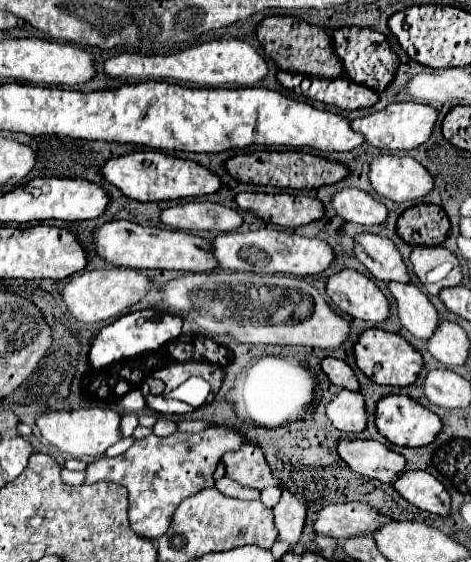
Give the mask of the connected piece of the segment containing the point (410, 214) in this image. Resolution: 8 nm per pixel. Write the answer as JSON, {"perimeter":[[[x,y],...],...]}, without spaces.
{"perimeter":[[[416,204],[400,214],[396,222],[398,236],[410,246],[436,246],[448,236],[448,216],[440,206]]]}

